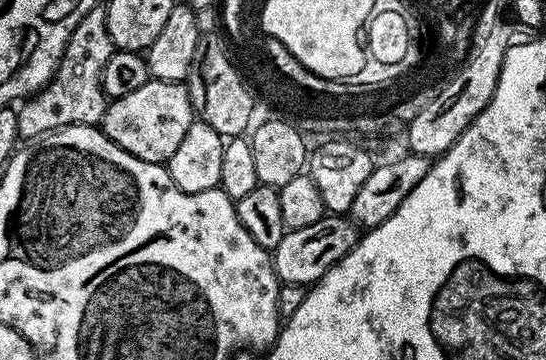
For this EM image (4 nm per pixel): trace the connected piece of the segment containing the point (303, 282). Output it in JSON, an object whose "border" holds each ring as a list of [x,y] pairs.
{"border":[[[324,216],[313,224],[305,224],[305,228],[287,230],[281,244],[273,251],[275,275],[284,286],[310,287],[319,281],[333,264],[342,260],[355,247],[361,237],[360,227],[347,216]]]}

